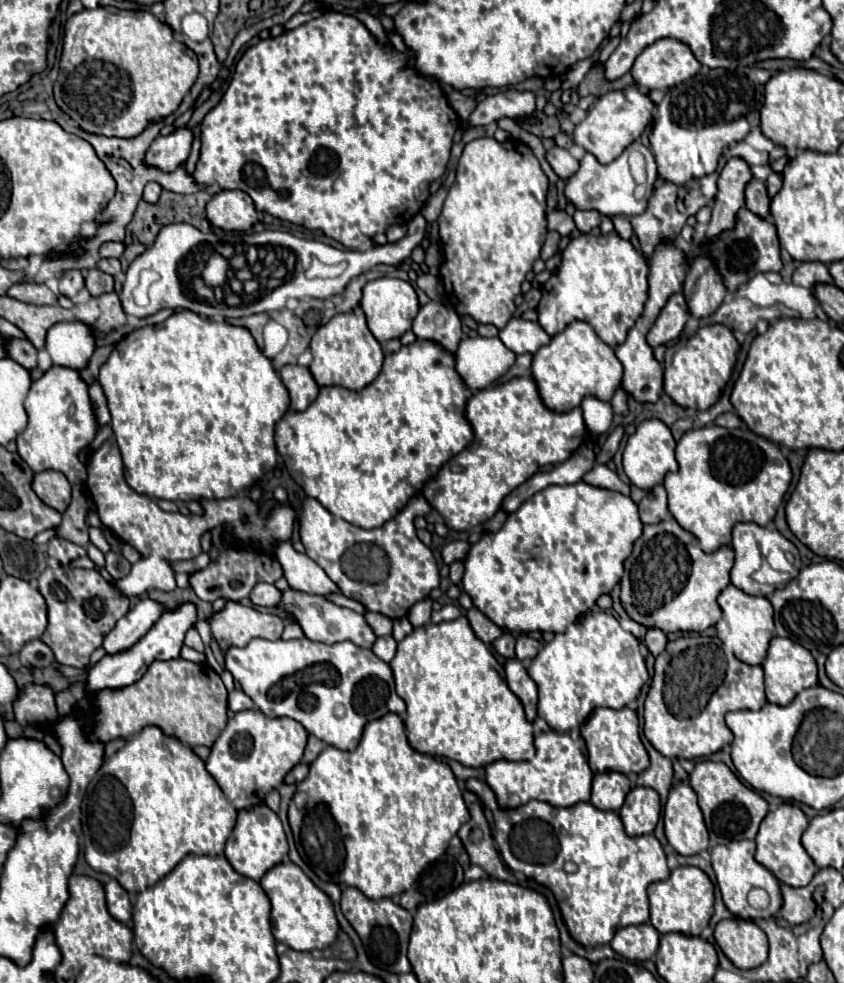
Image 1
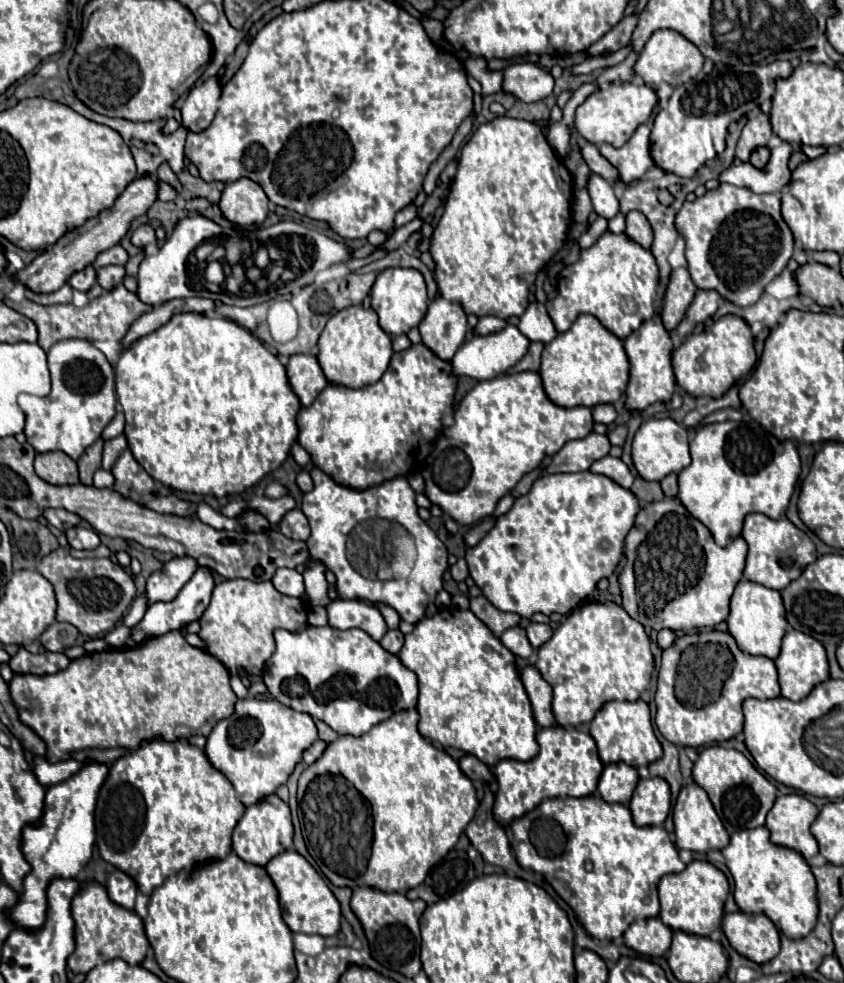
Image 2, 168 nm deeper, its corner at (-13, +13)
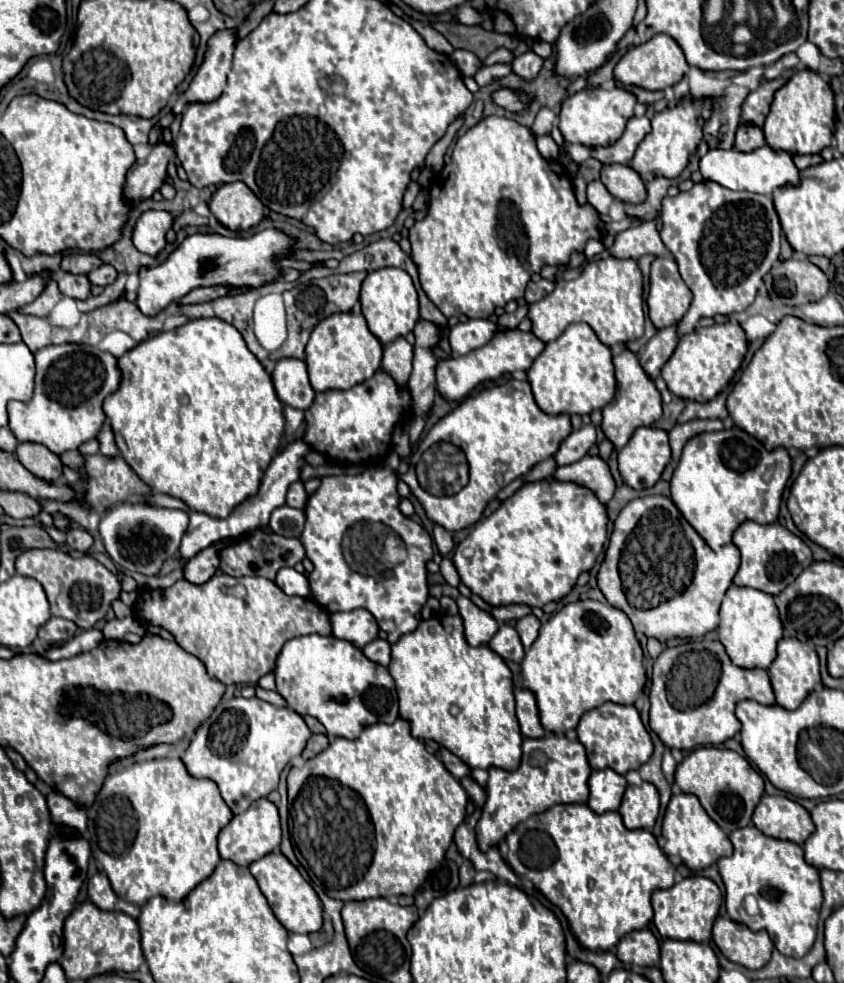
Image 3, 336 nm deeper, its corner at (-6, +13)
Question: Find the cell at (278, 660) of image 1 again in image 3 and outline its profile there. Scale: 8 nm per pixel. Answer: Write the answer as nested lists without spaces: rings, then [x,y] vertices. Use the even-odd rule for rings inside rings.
[[[309,634],[309,636],[297,636],[289,640],[277,658],[275,678],[277,678],[277,692],[287,700],[289,708],[293,708],[301,716],[305,714],[315,716],[325,726],[329,736],[341,736],[347,740],[355,740],[365,726],[375,724],[375,722],[393,724],[399,718],[395,682],[389,670],[385,666],[379,666],[367,660],[363,652],[355,648],[351,642],[339,640],[335,636]]]

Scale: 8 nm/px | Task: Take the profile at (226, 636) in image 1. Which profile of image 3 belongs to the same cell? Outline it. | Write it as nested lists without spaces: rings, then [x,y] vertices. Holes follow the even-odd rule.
[[[215,574],[213,578],[209,578],[209,582],[201,586],[193,586],[191,582],[181,578],[169,588],[151,588],[151,590],[141,588],[135,604],[135,616],[145,624],[153,624],[169,630],[175,642],[185,652],[197,656],[205,664],[207,674],[225,686],[231,684],[255,686],[261,676],[275,670],[277,654],[281,652],[281,646],[289,638],[303,636],[303,634],[321,634],[321,636],[333,634],[329,626],[329,612],[321,604],[317,604],[313,598],[287,596],[275,582],[261,576],[233,578],[227,574]]]

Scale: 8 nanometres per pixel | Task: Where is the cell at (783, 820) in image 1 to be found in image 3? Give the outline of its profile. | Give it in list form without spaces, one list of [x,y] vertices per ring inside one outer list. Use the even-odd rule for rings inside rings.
[[[763,794],[753,812],[753,826],[763,834],[803,844],[815,830],[809,812],[787,796]]]

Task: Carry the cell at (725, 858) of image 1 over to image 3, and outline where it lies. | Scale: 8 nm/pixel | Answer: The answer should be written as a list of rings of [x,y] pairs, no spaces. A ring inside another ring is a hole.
[[[755,826],[733,830],[729,838],[735,850],[731,856],[717,862],[725,884],[725,908],[729,918],[733,922],[745,924],[753,932],[767,930],[781,954],[793,958],[805,956],[815,942],[819,910],[823,904],[819,870],[805,862],[803,848],[799,844],[769,838]],[[749,894],[759,902],[757,916],[749,916],[743,908],[743,900]]]

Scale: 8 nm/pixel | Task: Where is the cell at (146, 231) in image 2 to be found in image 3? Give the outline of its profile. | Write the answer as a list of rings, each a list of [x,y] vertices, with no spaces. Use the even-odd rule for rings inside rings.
[[[165,210],[145,212],[137,220],[135,230],[133,230],[135,248],[139,252],[149,254],[149,256],[157,256],[167,244],[165,234],[173,226],[173,220],[175,220],[175,216],[171,212],[165,212]]]

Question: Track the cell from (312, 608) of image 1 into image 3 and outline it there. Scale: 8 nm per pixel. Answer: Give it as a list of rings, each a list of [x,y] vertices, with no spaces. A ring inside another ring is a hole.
[[[363,608],[331,614],[331,626],[333,626],[335,638],[353,642],[353,646],[357,648],[363,648],[365,644],[375,640],[379,634],[379,626],[375,618]]]

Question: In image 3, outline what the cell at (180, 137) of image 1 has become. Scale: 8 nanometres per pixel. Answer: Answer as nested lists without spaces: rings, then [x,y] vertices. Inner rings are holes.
[[[237,28],[233,30],[219,30],[209,38],[203,64],[199,66],[197,74],[193,76],[189,88],[179,94],[173,114],[181,114],[183,108],[191,102],[211,102],[215,100],[225,86],[225,78],[231,70],[231,56],[237,42]]]

